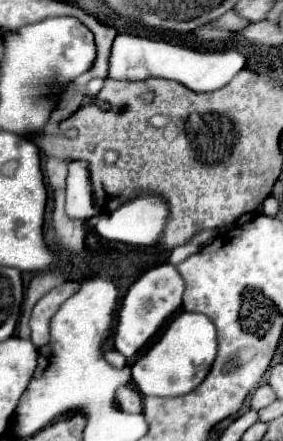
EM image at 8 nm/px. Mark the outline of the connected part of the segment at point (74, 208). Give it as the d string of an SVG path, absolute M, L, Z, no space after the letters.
M70 162L66 178L66 216L74 220L92 218L98 212L92 200L92 184L86 162Z

